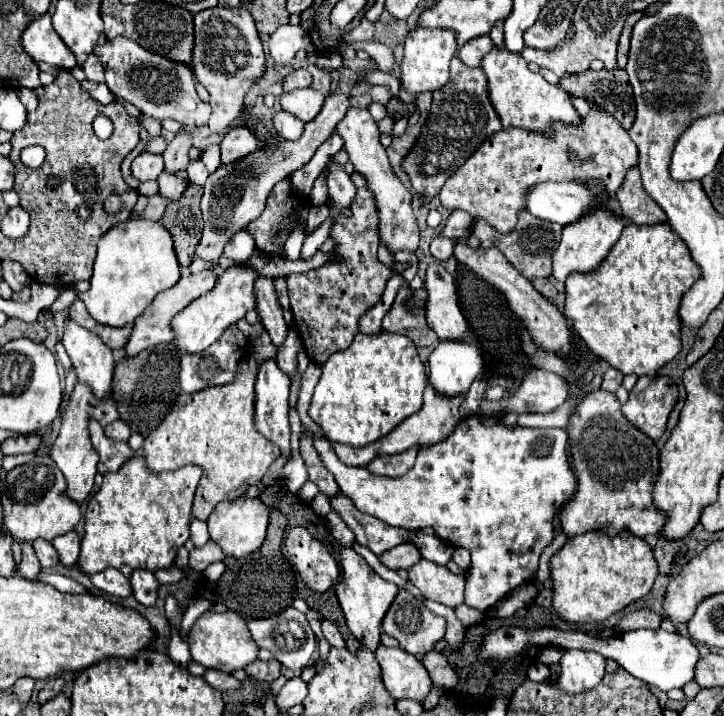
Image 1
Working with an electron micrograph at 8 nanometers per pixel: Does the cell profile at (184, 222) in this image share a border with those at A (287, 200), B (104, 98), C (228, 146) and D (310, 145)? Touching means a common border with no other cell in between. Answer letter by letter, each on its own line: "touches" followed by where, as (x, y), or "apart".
A: apart
B: apart
C: apart
D: touches (202, 221)

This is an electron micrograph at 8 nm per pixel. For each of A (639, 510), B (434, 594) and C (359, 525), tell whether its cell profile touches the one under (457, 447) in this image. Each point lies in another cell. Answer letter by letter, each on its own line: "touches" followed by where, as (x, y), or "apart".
A: touches (575, 477)
B: touches (464, 588)
C: touches (372, 515)

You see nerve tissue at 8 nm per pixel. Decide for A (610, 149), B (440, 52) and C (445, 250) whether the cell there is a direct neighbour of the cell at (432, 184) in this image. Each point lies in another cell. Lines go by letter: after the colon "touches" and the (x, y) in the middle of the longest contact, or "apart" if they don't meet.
A: touches (466, 159)
B: touches (448, 74)
C: apart

